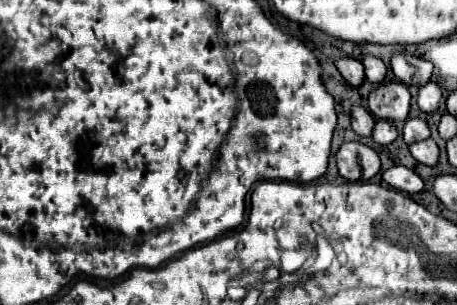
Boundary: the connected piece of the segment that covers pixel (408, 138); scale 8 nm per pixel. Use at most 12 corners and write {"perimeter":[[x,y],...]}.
{"perimeter":[[407,119],[403,139],[407,145],[429,139],[423,119]]}

